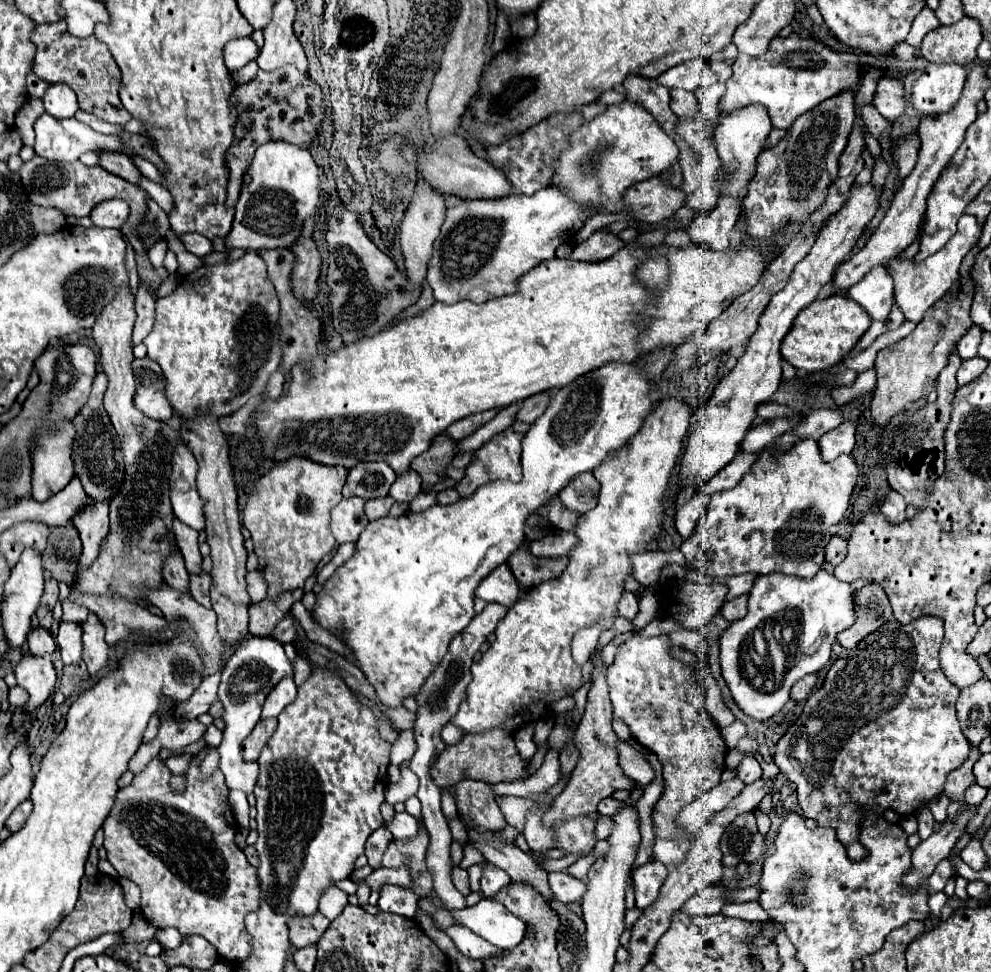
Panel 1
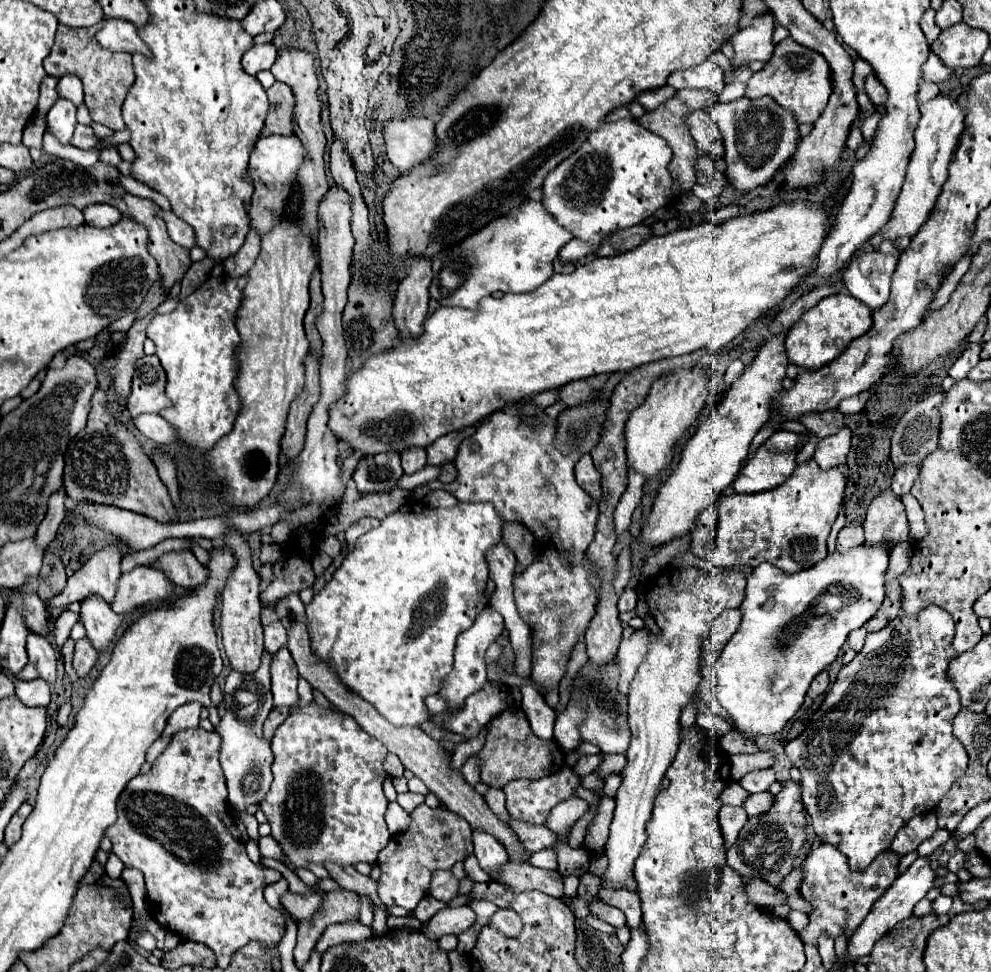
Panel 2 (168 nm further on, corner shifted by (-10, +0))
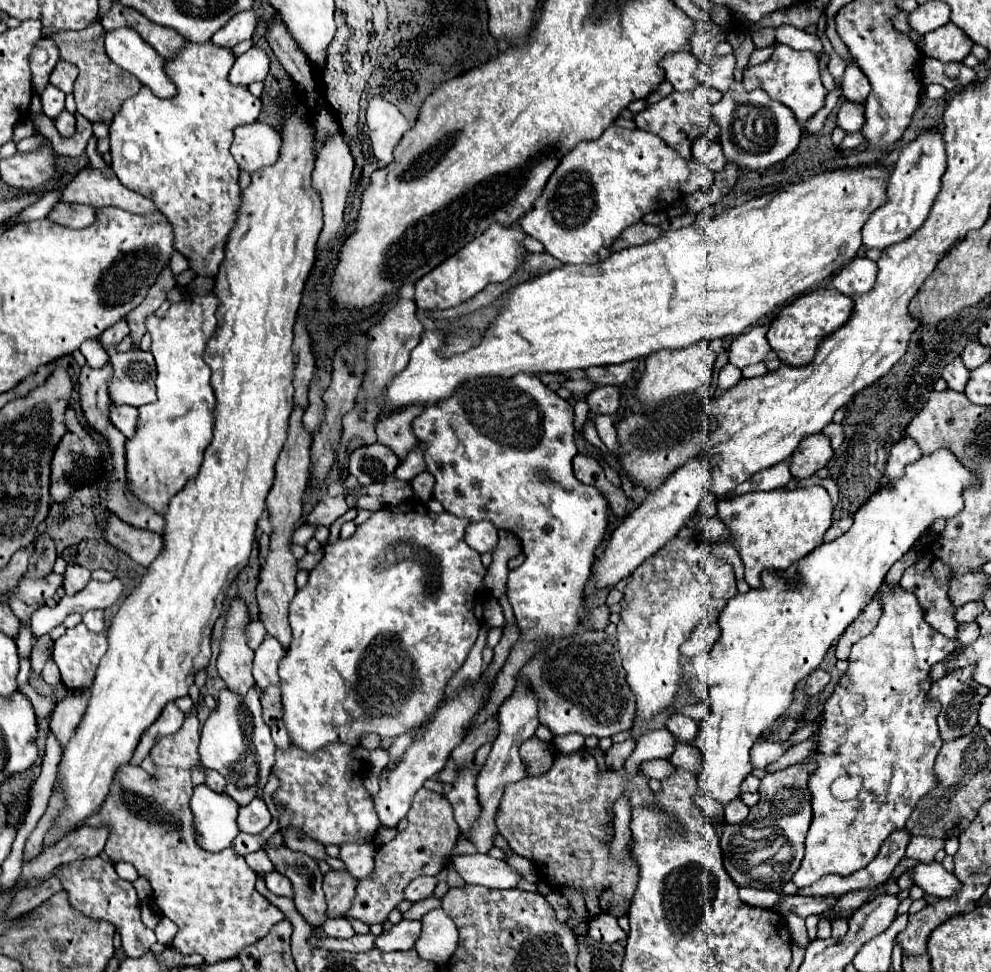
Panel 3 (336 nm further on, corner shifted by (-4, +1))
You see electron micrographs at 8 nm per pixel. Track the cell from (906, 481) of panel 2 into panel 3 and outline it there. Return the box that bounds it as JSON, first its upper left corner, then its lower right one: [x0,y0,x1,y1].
[887,437,921,479]

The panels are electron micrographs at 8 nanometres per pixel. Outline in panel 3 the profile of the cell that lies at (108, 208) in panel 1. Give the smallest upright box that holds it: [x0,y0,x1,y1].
[49,203,95,229]

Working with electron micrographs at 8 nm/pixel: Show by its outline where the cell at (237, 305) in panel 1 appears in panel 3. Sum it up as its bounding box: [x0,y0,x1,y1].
[125,291,219,513]

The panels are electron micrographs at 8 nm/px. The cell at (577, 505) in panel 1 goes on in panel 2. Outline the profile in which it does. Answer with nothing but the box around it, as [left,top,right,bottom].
[575,456,601,500]

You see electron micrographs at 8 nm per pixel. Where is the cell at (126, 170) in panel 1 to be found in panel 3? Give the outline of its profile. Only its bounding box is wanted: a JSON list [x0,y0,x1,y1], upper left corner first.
[55,111,75,137]

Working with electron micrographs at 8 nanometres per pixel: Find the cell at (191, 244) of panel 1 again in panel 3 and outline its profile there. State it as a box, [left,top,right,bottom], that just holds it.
[59,167,159,215]

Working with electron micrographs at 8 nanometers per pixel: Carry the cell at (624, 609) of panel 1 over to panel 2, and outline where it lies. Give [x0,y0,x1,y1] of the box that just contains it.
[619,588,637,612]

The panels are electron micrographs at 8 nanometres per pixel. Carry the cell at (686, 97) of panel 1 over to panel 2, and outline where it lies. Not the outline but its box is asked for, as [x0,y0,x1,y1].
[687,110,725,162]

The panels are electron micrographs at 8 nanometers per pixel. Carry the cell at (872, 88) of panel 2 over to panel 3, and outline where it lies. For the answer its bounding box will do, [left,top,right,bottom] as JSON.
[841,63,871,103]

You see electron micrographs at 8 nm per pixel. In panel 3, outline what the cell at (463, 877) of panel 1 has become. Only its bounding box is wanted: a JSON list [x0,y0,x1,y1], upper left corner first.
[405,877,439,901]

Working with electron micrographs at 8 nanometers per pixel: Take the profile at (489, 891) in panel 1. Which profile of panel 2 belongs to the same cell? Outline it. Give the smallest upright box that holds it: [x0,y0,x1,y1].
[473,830,509,874]

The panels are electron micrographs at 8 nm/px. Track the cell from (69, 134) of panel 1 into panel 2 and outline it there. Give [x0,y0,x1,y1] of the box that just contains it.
[47,98,77,144]

